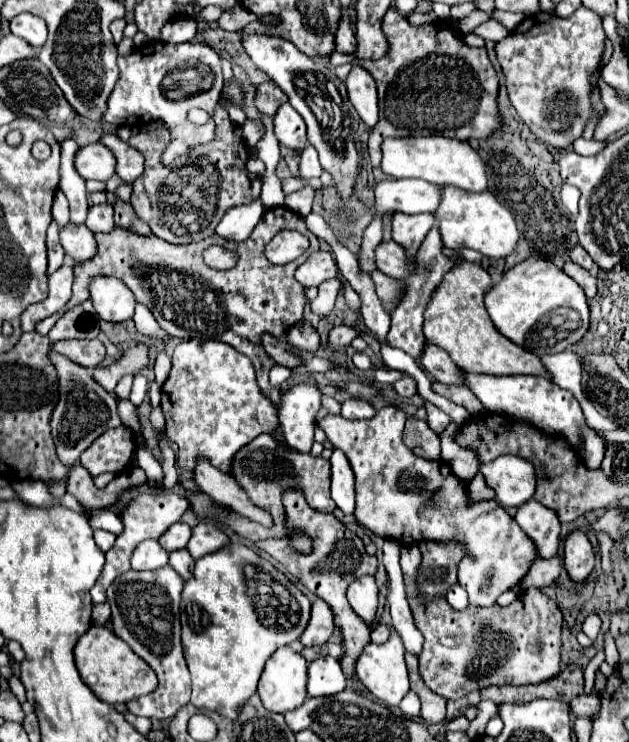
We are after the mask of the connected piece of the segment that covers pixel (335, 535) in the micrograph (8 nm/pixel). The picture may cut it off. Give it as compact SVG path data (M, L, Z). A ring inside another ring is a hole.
M288 488L282 496L284 500L284 510L286 510L286 528L290 528L294 534L306 534L312 540L312 552L310 554L300 554L292 548L292 536L284 534L282 538L268 538L264 542L258 542L258 548L266 550L270 556L274 556L294 578L298 578L310 592L320 596L334 612L336 626L344 634L344 644L346 644L346 654L340 660L344 674L352 680L352 688L358 688L360 682L354 676L354 662L356 656L364 650L364 646L370 642L370 628L364 624L352 606L346 600L346 588L352 580L364 576L364 574L374 574L376 572L376 556L366 554L364 542L360 540L358 534L350 532L334 514L322 514L318 510L312 510L306 504L306 498L302 490L298 488Z

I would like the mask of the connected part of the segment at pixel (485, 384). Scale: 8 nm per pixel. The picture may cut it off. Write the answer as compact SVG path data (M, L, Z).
M460 372L462 380L479 401L486 407L492 408L492 412L508 412L508 416L524 416L536 424L536 428L544 428L546 432L556 432L558 436L564 436L574 450L578 450L578 440L584 440L584 462L590 470L596 470L600 466L600 460L604 456L604 440L586 426L582 408L578 400L572 396L570 390L564 390L552 382L548 382L542 376L490 376L490 374L470 374Z

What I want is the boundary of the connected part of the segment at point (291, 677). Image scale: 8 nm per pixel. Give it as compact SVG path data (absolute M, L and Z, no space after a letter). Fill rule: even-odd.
M290 646L278 648L266 662L258 694L264 708L270 712L288 712L298 708L306 698L306 670L308 662Z

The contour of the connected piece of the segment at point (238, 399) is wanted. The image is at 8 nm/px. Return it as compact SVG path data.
M188 340L174 348L172 370L162 386L162 412L166 418L164 434L178 444L178 466L188 472L194 472L198 460L204 458L230 474L236 452L258 434L274 434L278 424L272 402L260 396L252 362L216 340Z

